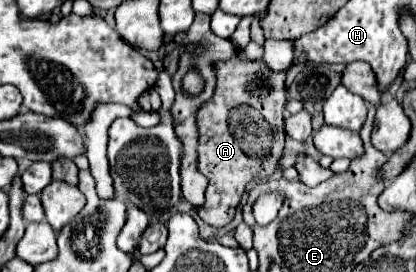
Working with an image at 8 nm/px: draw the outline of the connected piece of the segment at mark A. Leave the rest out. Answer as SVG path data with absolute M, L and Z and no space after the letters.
M240 55L232 57L232 59L226 59L226 61L218 61L214 63L214 73L216 73L216 89L214 89L214 95L200 105L200 109L196 111L196 125L198 125L198 171L208 179L208 187L206 187L206 203L198 209L198 215L202 217L204 223L212 225L212 227L224 227L226 223L230 223L234 219L234 213L240 205L240 199L242 199L242 193L246 189L246 185L250 181L262 181L270 175L274 175L276 167L278 167L278 159L282 159L284 155L284 117L282 117L282 111L284 111L284 103L286 103L286 73L288 69L284 71L272 71L262 59L258 61L250 61L250 59L242 59Z

